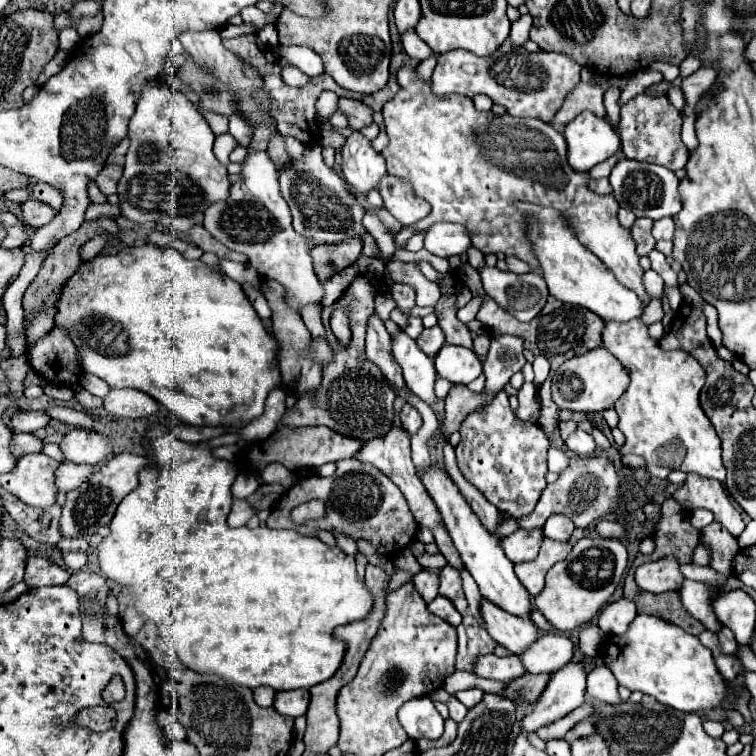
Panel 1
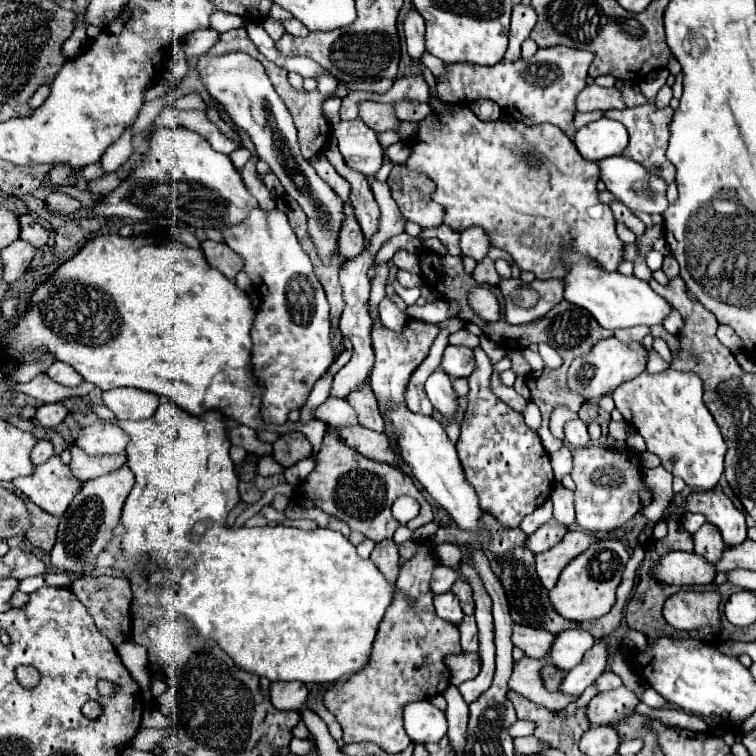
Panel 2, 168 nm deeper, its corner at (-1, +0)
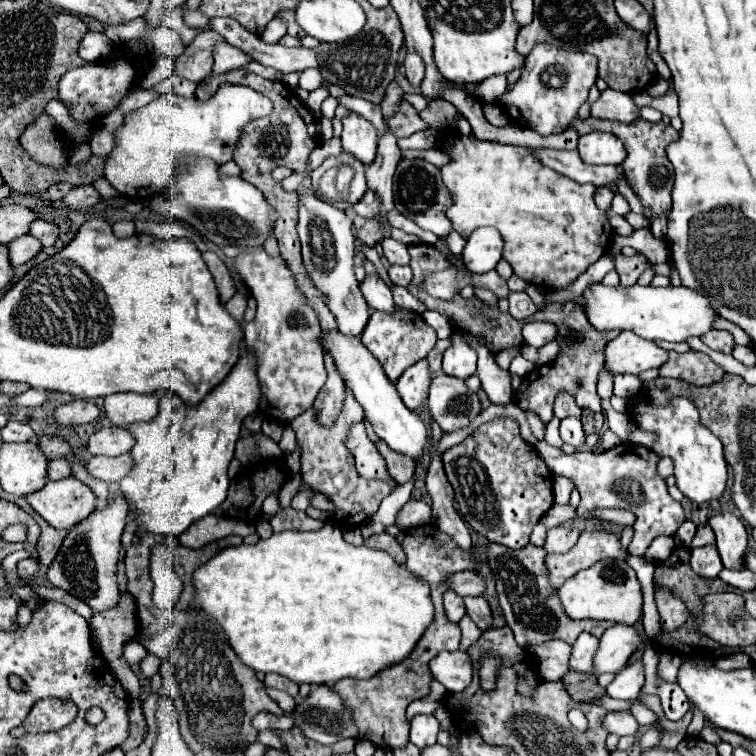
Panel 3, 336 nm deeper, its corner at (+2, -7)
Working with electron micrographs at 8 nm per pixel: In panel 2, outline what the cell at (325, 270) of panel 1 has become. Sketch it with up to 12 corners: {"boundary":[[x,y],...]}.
{"boundary":[[354,215],[340,231],[340,255],[356,257],[364,249],[364,233]]}

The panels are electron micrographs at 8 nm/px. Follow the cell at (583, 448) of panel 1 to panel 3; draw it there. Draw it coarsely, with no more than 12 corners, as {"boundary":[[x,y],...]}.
{"boundary":[[579,418],[561,420],[561,438],[575,448],[585,444]]}

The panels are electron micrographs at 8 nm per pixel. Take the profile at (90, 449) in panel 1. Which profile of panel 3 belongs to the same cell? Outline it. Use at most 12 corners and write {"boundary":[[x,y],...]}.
{"boundary":[[107,426],[89,436],[87,450],[127,454],[135,438],[127,428]]}

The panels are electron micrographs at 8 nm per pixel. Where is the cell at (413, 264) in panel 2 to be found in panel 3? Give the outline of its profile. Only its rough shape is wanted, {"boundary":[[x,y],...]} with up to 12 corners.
{"boundary":[[393,238],[381,242],[389,264],[409,264],[405,244]]}

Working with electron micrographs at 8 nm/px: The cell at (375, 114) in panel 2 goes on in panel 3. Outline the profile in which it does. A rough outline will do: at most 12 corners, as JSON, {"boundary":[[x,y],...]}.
{"boundary":[[407,104],[389,116],[395,138],[407,138],[429,128],[419,112]]}

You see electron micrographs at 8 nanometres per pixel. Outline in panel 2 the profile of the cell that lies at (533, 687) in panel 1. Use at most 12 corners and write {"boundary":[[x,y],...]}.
{"boundary":[[554,665],[542,669],[548,691],[558,691],[564,671]]}

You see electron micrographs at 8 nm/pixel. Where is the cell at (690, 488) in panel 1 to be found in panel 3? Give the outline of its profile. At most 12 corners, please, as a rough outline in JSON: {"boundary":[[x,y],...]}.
{"boundary":[[731,512],[707,522],[717,536],[723,566],[741,570],[747,530]]}

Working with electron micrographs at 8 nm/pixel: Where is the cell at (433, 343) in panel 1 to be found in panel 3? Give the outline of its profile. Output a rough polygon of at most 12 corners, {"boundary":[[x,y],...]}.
{"boundary":[[375,312],[361,342],[395,384],[437,334],[419,314]]}

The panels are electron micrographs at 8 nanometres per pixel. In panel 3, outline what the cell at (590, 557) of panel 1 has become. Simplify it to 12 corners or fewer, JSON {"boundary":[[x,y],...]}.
{"boundary":[[599,560],[559,588],[565,614],[637,624],[643,596],[625,560]]}

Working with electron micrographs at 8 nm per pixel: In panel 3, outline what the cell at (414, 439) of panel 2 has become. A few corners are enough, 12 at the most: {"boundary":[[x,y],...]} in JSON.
{"boundary":[[321,334],[375,434],[417,460],[427,426],[357,338]]}

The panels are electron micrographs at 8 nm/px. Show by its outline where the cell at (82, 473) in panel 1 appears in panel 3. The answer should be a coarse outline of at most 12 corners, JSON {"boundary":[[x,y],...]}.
{"boundary":[[93,456],[85,470],[117,482],[131,470],[131,456]]}

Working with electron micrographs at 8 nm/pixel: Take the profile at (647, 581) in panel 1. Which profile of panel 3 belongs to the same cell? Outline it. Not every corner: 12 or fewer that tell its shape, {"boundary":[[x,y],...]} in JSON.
{"boundary":[[715,546],[693,548],[691,570],[715,580],[723,570]]}

